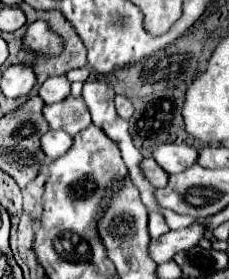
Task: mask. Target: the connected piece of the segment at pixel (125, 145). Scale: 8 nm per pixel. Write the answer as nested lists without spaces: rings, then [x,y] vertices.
[[[85,81],[85,87],[83,87],[83,99],[85,99],[87,107],[89,107],[91,119],[93,119],[93,123],[95,123],[97,127],[101,127],[101,129],[105,131],[107,137],[111,137],[111,139],[119,145],[119,149],[121,149],[121,153],[123,153],[123,161],[125,161],[125,165],[127,165],[127,169],[129,169],[129,177],[131,177],[133,185],[139,189],[139,195],[141,195],[143,205],[145,205],[149,211],[157,211],[157,213],[161,213],[161,215],[165,217],[165,223],[169,225],[169,229],[183,229],[183,227],[191,225],[191,221],[195,221],[193,217],[179,215],[179,213],[171,213],[171,209],[163,209],[163,207],[155,201],[155,187],[153,187],[153,185],[143,177],[143,173],[141,173],[141,161],[143,161],[143,155],[141,155],[139,149],[135,149],[135,145],[133,145],[133,139],[131,139],[131,135],[129,135],[129,131],[127,131],[127,121],[121,119],[121,117],[117,115],[117,111],[115,111],[115,103],[113,103],[113,97],[115,97],[115,91],[113,91],[105,81]]]

